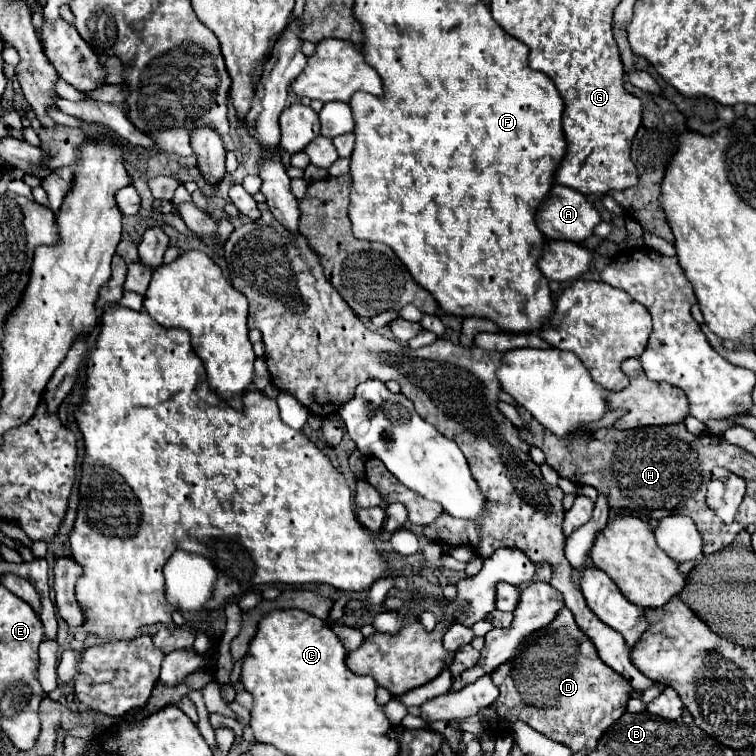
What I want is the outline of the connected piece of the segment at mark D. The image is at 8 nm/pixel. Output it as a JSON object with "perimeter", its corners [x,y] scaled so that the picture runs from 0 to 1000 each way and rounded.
{"perimeter":[[[745,804],[729,828],[694,844],[689,862],[652,889],[652,902],[663,915],[649,931],[657,939],[657,958],[647,963],[652,974],[655,966],[657,974],[676,971],[676,960],[689,952],[705,966],[750,984],[758,995],[787,992],[792,974],[824,947],[837,915],[835,905],[792,870],[753,804]]]}

